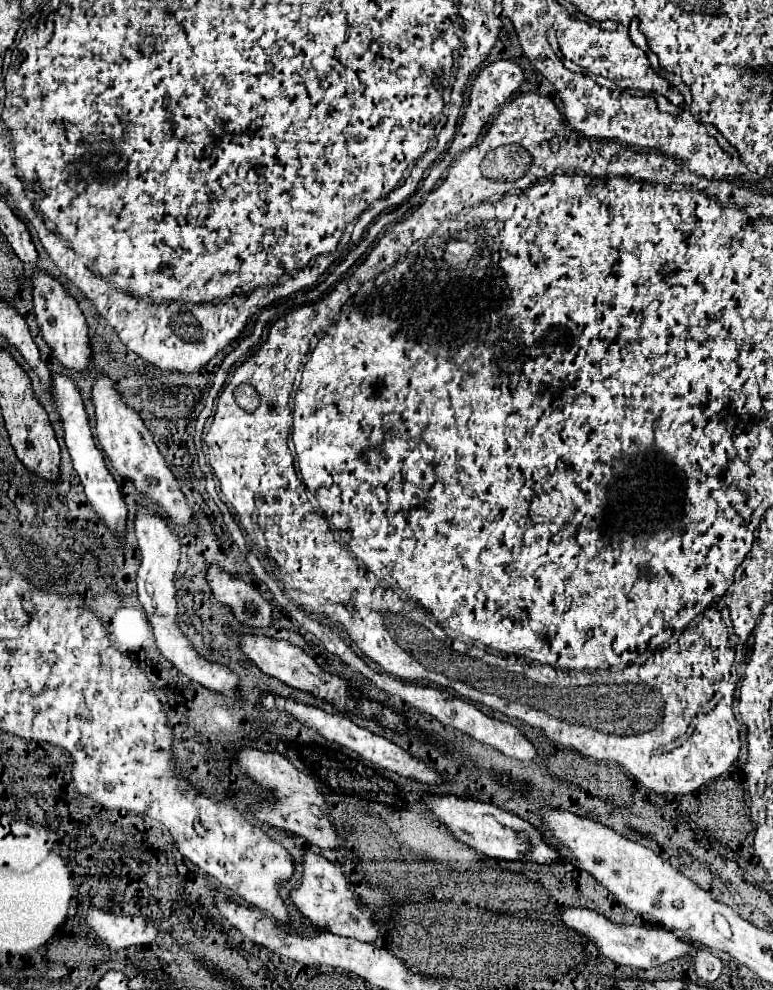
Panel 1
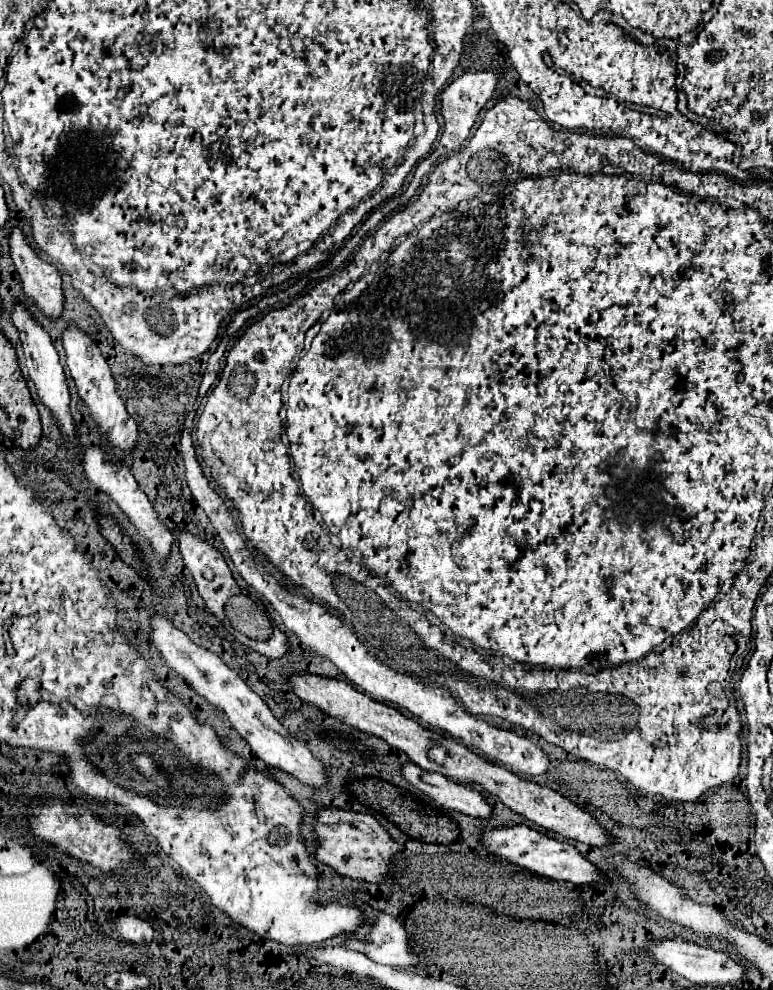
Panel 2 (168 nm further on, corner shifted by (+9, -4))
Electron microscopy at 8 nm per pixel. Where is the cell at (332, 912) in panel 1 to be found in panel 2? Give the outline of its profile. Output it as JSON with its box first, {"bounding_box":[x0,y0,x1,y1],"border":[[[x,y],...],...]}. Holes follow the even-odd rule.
{"bounding_box":[346,913,420,967],"border":[[[380,913],[376,925],[370,929],[370,939],[348,939],[346,947],[364,953],[368,959],[394,967],[414,967],[420,963],[416,951],[408,945],[408,933],[400,921]]]}

